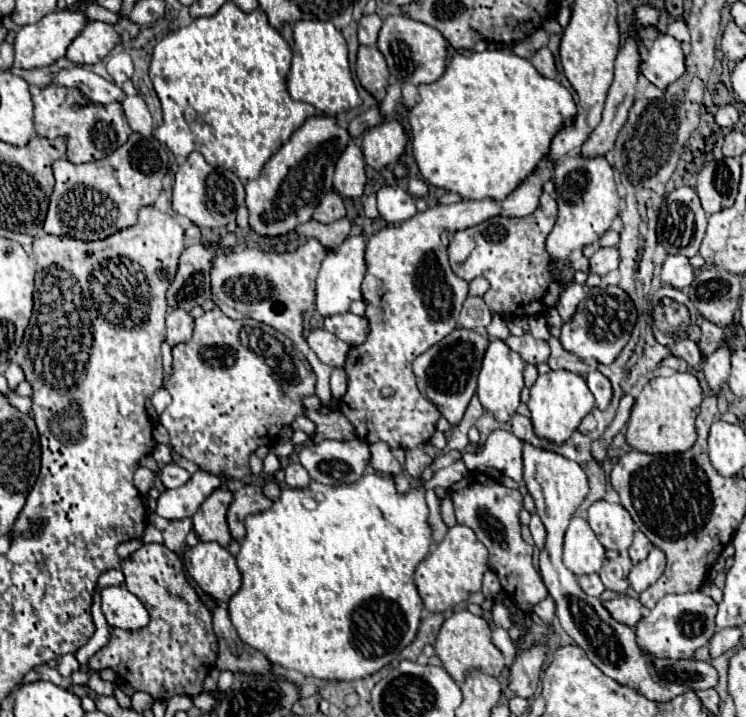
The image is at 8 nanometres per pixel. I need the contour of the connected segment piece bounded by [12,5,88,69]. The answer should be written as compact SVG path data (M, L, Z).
M76 5L76 13L64 9L64 11L54 11L52 15L46 15L40 23L34 25L26 25L20 27L20 31L16 33L14 39L14 67L18 69L42 69L52 65L56 59L66 55L68 43L84 29L84 25L88 25L88 19L80 13L78 5Z

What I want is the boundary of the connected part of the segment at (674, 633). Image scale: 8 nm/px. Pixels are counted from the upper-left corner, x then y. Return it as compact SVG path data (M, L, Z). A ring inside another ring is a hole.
M694 591L694 593L684 593L684 595L666 595L636 625L638 643L650 655L660 655L660 657L670 657L670 659L692 657L694 651L702 645L708 645L708 641L716 633L716 623L714 623L716 611L718 611L718 605L704 591Z

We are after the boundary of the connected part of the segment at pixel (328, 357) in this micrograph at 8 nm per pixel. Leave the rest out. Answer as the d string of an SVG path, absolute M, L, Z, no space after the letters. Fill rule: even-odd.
M314 329L306 341L318 359L328 367L342 367L350 351L350 345L326 329Z

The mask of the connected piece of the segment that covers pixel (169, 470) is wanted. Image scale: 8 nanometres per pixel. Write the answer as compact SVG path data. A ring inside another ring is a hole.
M170 463L170 465L164 465L162 467L160 479L162 479L162 483L164 483L166 489L176 489L176 487L184 485L190 479L190 473L186 469L182 469L180 465Z

